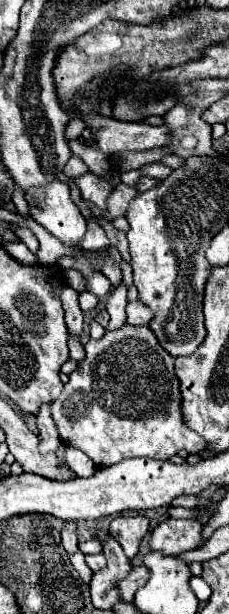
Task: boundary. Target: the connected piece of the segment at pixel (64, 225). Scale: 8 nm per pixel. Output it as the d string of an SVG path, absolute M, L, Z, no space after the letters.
M53 180L47 186L33 186L25 190L29 214L43 228L47 228L65 246L77 246L87 230L87 222L79 208L69 198L69 186Z

